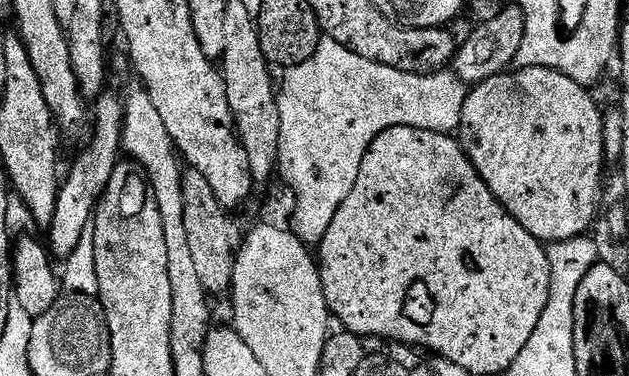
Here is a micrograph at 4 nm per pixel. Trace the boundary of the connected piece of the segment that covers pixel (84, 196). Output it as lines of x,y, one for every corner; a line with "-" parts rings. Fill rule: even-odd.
103,92
98,95
92,106
92,126
94,135
83,150
82,155
74,162
70,175
65,175
56,200
56,216
48,227
50,242
48,249
55,259
67,260
76,251
84,228
92,221
98,202
106,190
108,180
112,180
112,172
117,168
122,148
122,125
124,124
124,102
121,97

